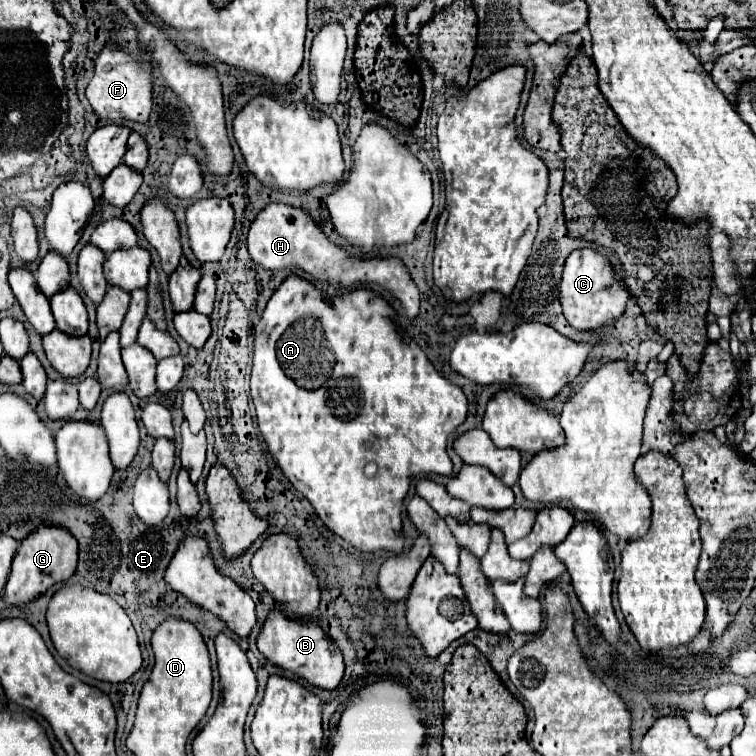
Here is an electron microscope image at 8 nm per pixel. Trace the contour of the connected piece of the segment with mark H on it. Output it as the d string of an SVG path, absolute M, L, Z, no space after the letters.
M269 203L251 223L249 235L247 235L247 247L251 259L271 271L279 269L299 269L307 273L315 285L379 285L387 289L395 299L401 301L401 307L405 311L405 317L411 321L419 313L419 289L411 281L405 265L397 257L387 259L359 259L349 255L345 249L333 245L325 233L313 223L313 219L291 205L283 203Z

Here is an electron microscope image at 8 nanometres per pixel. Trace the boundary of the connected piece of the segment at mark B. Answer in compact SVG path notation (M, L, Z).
M273 611L269 613L257 637L257 647L273 665L299 675L309 685L315 685L323 691L337 689L339 681L343 679L343 669L345 669L343 655L337 649L337 645L317 625L303 625L303 623L287 619L279 611Z

